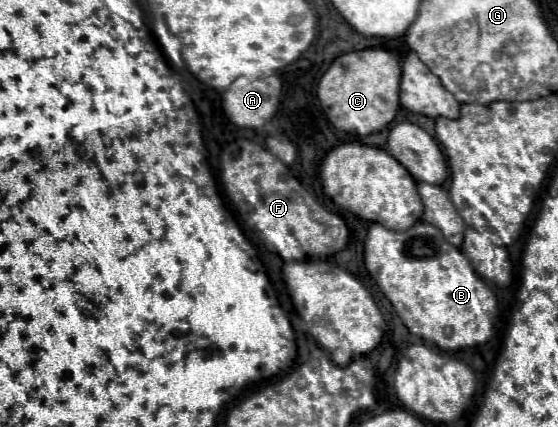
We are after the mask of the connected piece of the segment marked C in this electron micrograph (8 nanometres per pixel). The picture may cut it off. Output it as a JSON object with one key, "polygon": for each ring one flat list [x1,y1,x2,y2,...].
{"polygon":[[366,48,338,56,326,74,318,82,318,100,328,120,342,132,366,136,386,128,398,108,398,84,400,84,398,58,382,48]]}

